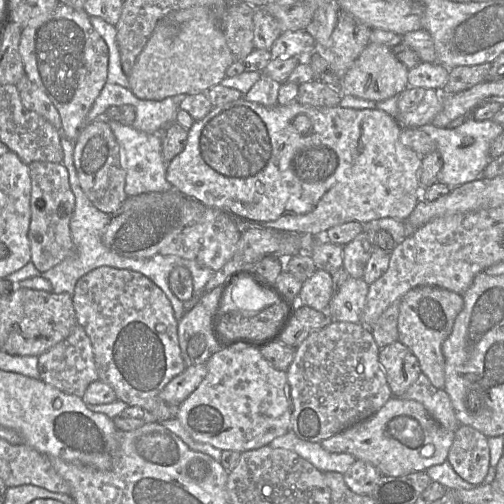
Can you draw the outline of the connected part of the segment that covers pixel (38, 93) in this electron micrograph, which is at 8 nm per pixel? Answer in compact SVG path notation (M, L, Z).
M26 74L18 81L16 88L23 105L28 110L39 114L61 132L62 122L57 109L48 96L31 82Z

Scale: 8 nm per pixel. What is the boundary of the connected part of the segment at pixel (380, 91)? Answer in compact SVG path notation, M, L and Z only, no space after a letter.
M370 42L340 81L340 92L364 100L379 102L401 93L408 86L408 68L386 45Z

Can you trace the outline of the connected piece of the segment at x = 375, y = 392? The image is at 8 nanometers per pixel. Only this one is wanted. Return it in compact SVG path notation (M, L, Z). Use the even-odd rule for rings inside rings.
M332 321L312 332L296 349L286 371L293 401L291 430L311 443L320 443L358 424L393 397L379 363L380 348L361 323Z

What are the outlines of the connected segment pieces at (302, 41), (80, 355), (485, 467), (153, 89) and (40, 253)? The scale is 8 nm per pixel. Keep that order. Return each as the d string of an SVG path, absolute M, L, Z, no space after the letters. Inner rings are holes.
M309 29L282 31L270 48L272 58L305 58L316 50L314 35Z
M77 324L67 338L38 356L39 379L62 393L82 398L90 383L99 380L93 346L84 329Z
M460 426L455 432L447 461L466 482L479 486L490 468L487 437L471 426Z
M192 6L171 11L158 21L127 77L135 96L143 100L161 101L177 95L204 93L227 77L225 72L233 62L234 57L215 14L207 7Z
M33 161L28 164L28 170L31 180L30 224L28 231L31 262L38 271L45 272L76 253L70 231L70 220L75 208L75 197L70 188L68 171L62 163ZM38 200L44 201L44 206L41 209L37 206Z

